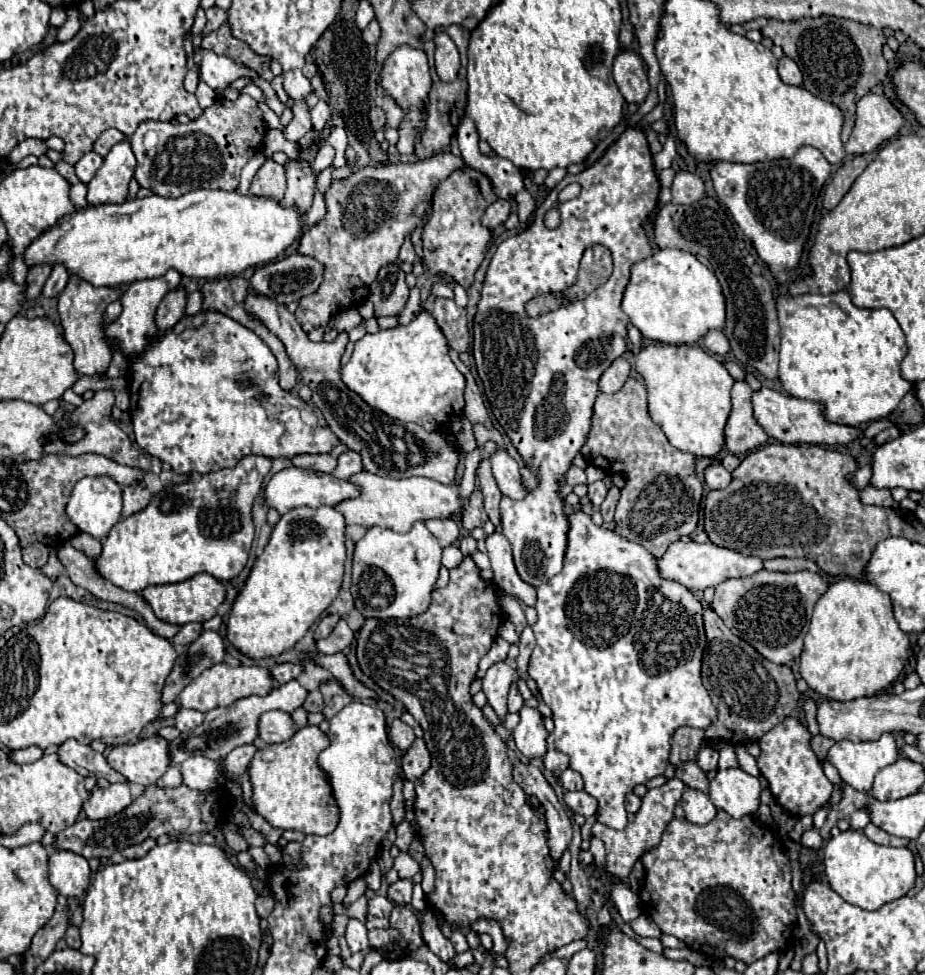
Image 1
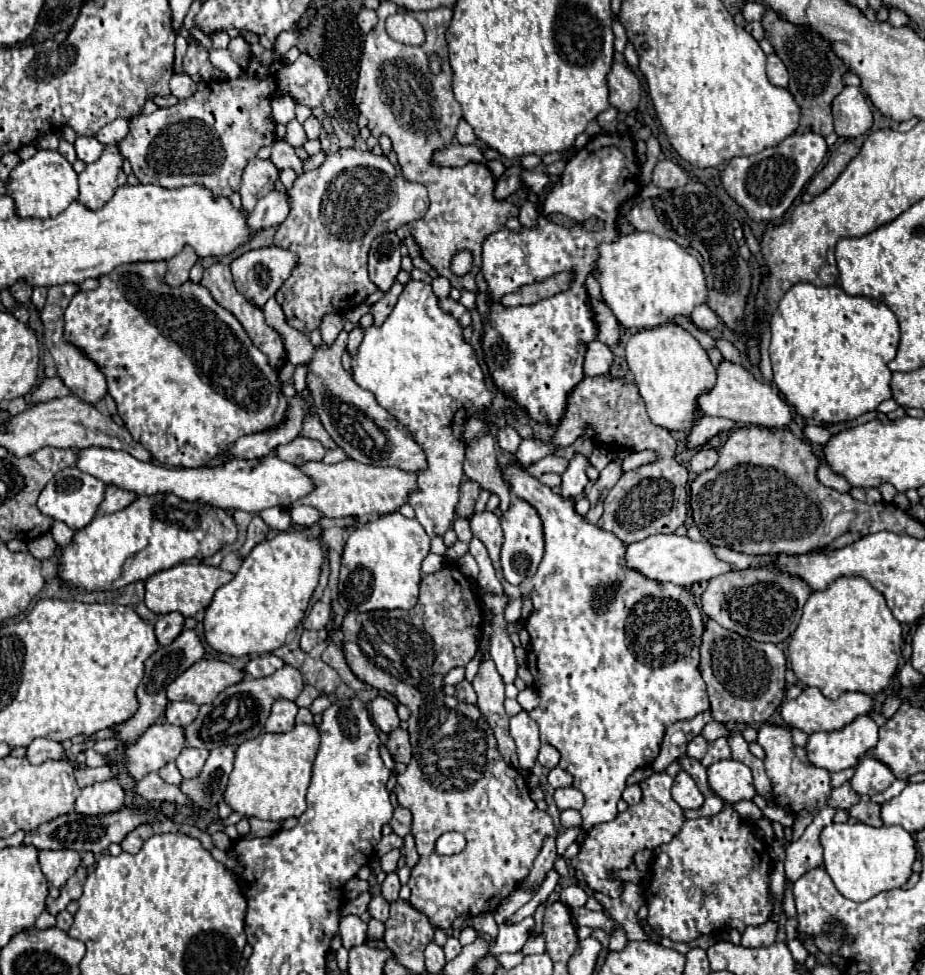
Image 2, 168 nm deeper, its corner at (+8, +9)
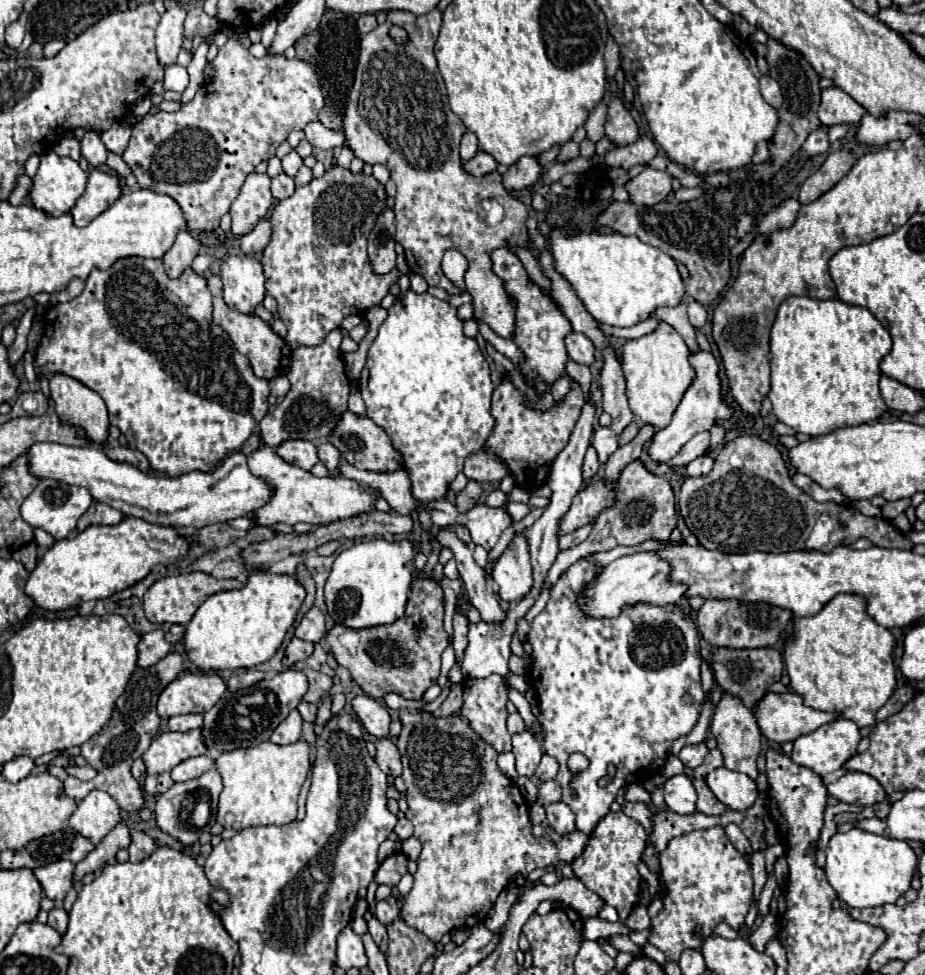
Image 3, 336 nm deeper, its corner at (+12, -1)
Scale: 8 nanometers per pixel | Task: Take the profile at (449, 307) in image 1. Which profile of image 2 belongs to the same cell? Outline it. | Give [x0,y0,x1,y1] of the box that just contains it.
[439,297,471,327]

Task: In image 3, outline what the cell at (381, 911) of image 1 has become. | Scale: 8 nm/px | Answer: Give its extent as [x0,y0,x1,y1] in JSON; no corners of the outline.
[369,917,387,953]

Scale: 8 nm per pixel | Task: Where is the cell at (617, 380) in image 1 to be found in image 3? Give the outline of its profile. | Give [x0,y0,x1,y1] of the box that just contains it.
[565,331,595,365]

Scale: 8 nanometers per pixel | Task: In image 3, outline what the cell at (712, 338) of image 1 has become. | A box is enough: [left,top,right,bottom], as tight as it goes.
[689,299,707,329]

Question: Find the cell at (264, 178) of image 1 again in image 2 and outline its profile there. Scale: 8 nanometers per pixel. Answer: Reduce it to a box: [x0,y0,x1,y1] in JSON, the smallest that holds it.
[239,157,279,213]

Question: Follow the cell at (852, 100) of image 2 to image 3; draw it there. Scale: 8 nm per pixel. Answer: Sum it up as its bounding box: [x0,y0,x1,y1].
[819,87,865,125]

